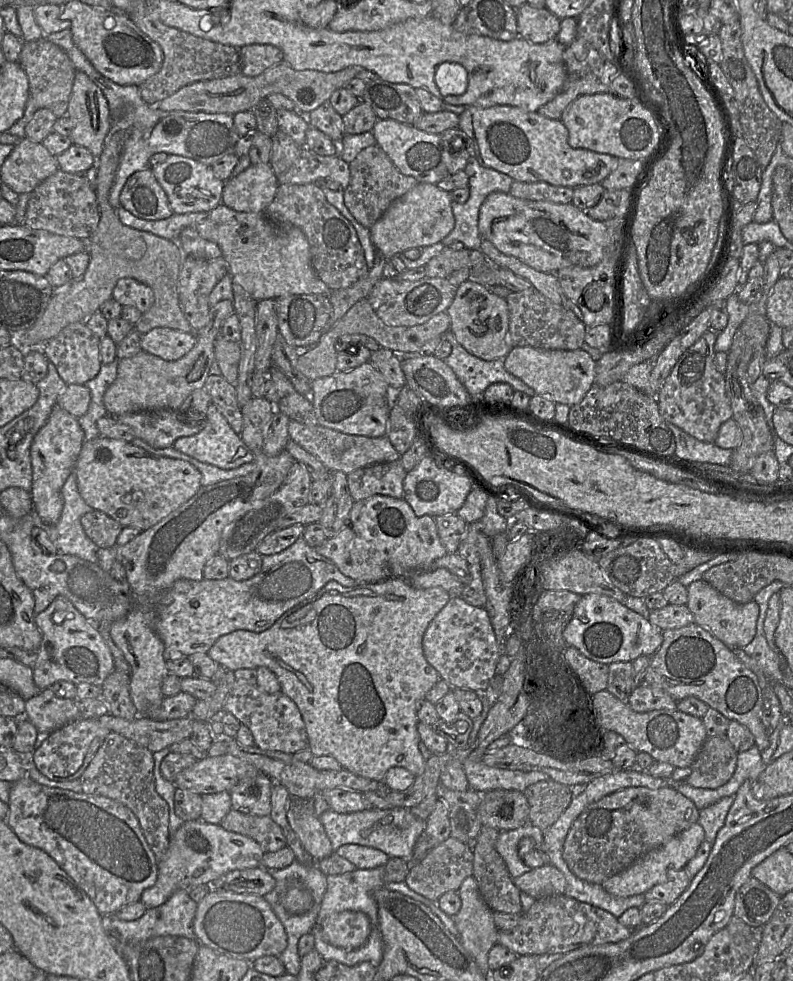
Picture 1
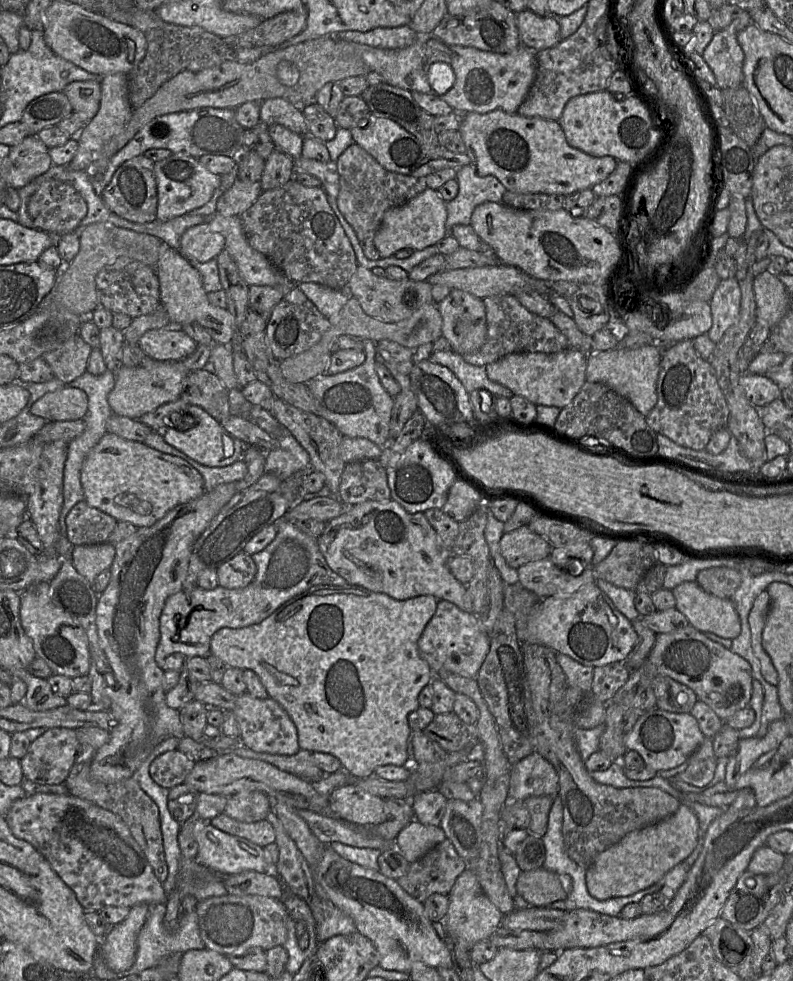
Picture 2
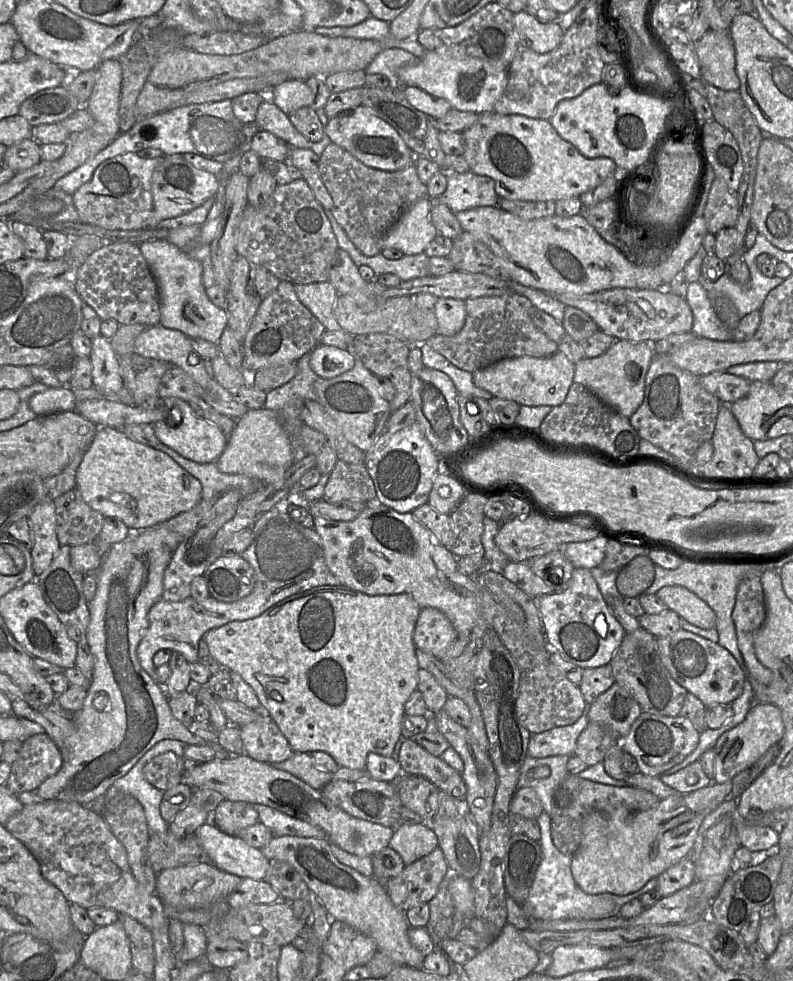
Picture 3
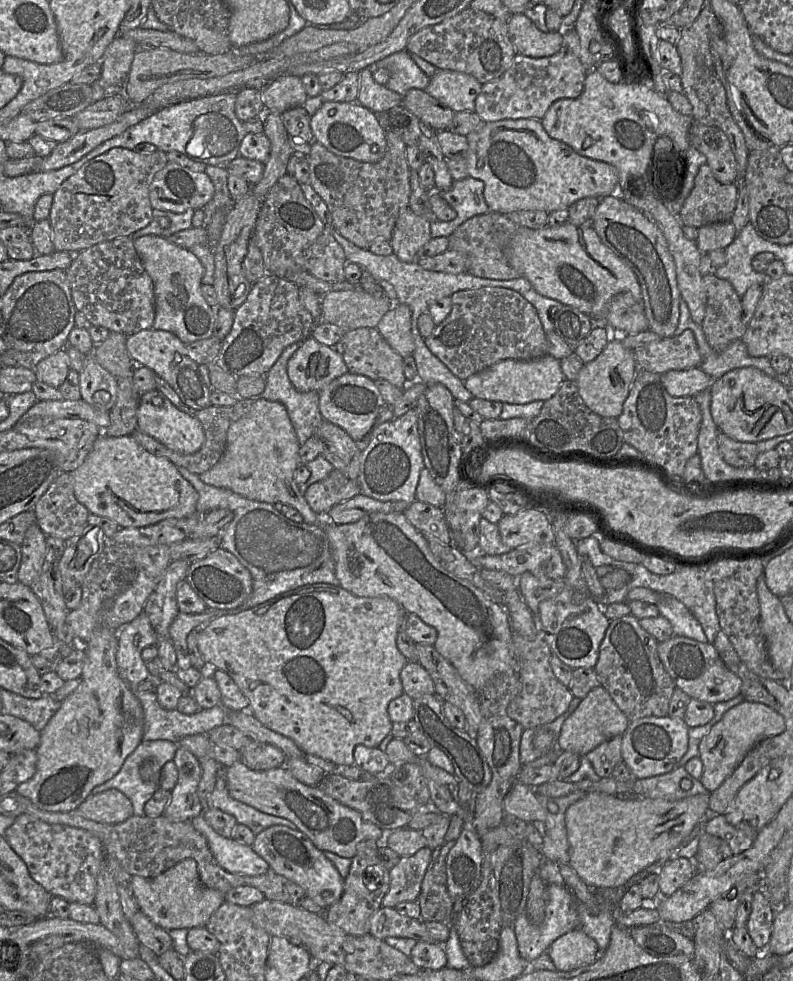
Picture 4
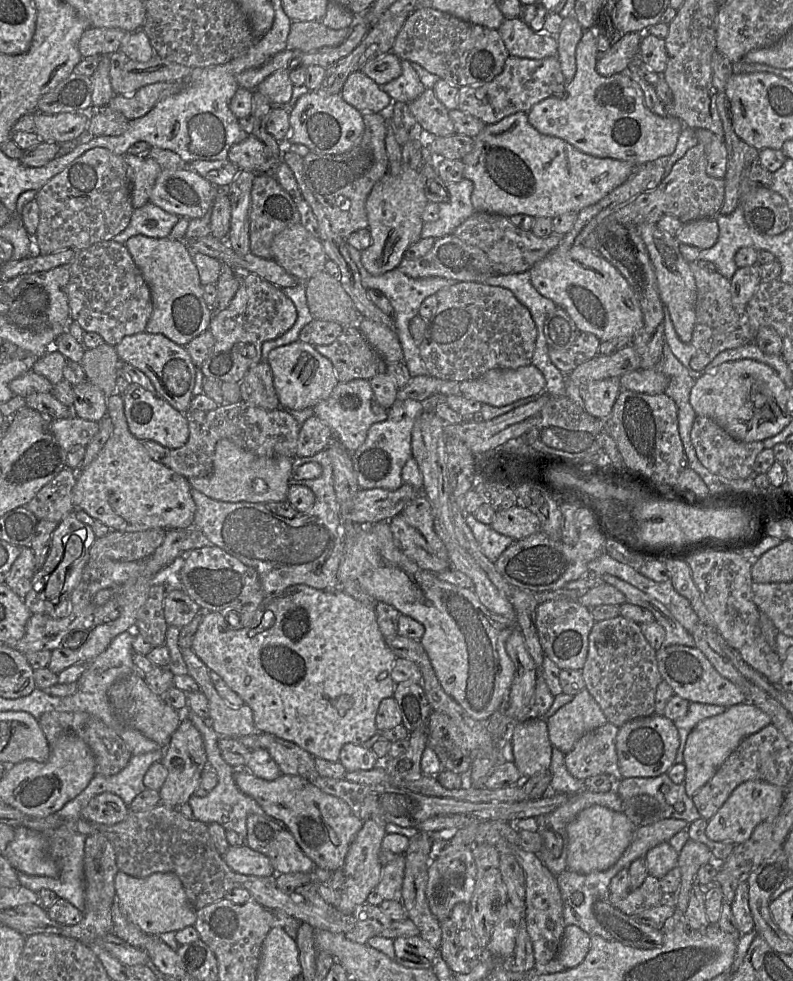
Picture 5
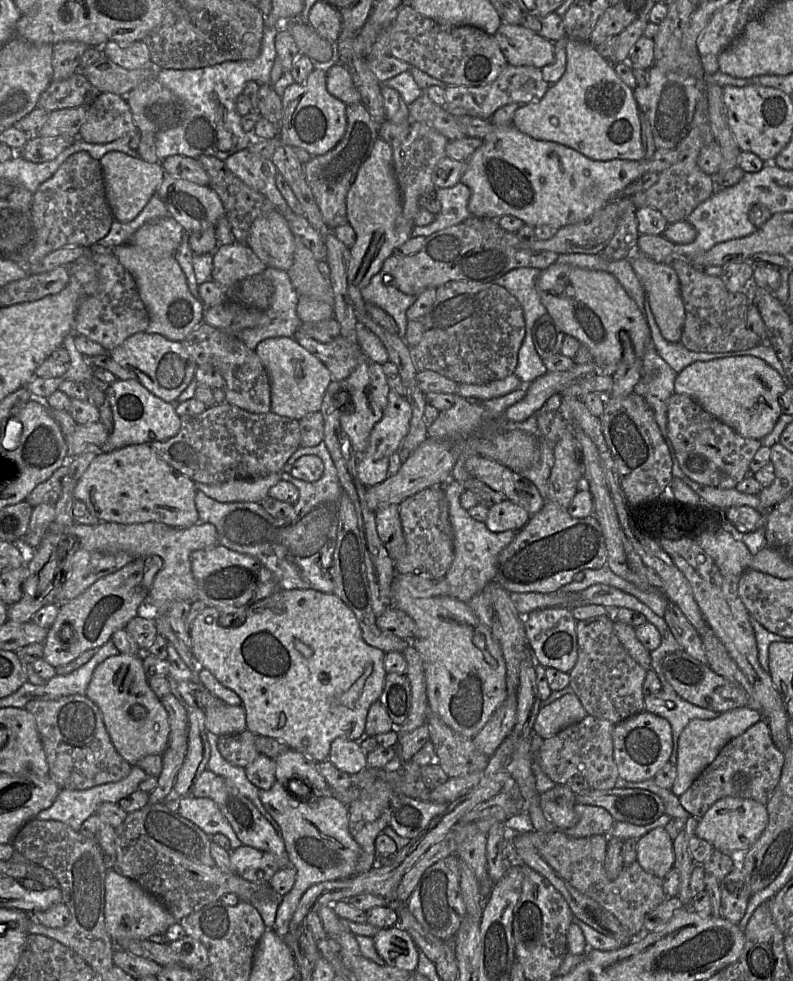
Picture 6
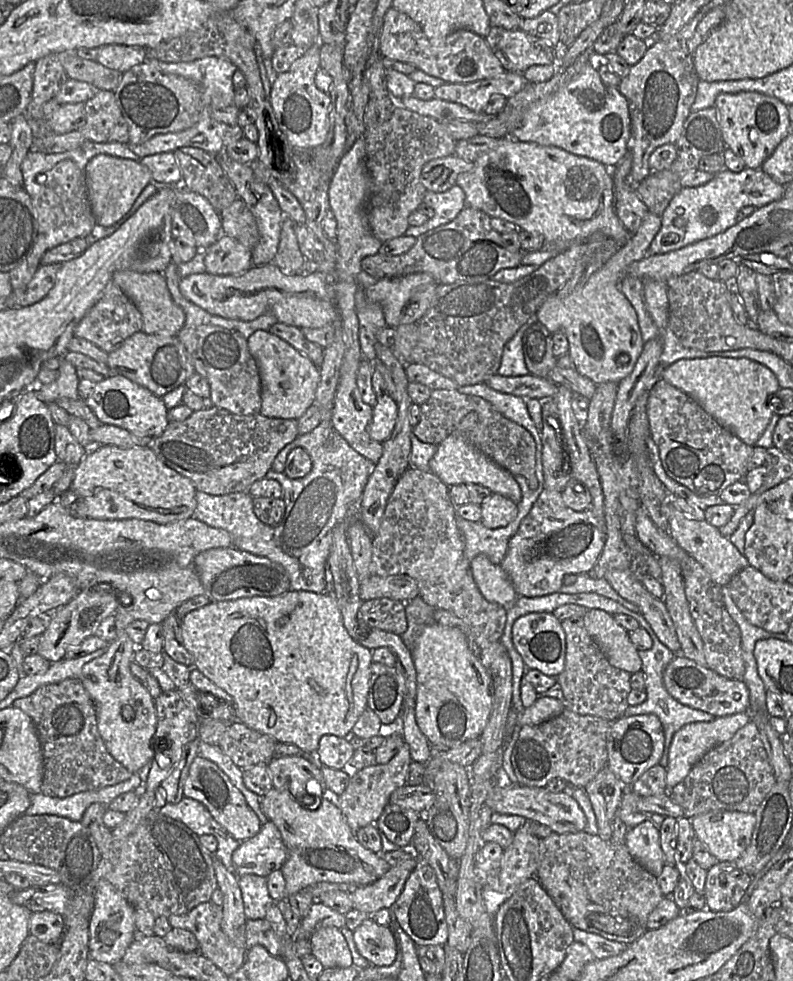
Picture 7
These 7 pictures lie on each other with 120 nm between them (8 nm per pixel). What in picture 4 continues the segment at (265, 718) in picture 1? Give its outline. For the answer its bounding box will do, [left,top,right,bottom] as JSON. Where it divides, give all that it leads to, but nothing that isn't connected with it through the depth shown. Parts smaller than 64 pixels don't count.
[241,739,287,771]

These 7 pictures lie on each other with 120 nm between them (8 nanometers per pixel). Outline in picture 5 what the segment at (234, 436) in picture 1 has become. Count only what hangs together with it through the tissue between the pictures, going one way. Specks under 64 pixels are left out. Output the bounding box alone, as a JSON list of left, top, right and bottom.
[120,383,189,449]

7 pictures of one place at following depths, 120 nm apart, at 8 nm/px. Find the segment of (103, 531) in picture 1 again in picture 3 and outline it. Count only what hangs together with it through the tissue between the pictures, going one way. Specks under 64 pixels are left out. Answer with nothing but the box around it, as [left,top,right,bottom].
[52,487,105,547]

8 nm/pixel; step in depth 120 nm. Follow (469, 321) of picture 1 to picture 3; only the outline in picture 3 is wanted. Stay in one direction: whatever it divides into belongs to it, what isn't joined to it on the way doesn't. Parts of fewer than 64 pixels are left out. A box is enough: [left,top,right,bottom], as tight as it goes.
[433,298,466,336]

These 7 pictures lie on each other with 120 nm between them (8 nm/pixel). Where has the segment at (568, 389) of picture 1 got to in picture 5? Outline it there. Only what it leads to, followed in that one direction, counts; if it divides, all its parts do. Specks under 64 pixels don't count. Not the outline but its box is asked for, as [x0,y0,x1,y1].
[459,364,546,407]

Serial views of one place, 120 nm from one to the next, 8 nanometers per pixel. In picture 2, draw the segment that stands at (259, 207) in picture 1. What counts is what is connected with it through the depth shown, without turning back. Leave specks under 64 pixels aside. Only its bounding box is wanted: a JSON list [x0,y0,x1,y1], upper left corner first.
[216,180,263,216]

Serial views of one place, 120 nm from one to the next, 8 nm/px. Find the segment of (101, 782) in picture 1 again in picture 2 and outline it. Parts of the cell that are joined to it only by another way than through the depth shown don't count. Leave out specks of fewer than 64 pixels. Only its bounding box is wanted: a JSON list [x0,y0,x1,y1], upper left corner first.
[64,727,168,883]

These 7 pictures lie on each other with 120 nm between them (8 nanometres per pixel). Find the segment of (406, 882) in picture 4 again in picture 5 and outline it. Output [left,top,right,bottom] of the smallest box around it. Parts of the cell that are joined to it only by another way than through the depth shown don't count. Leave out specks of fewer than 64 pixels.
[366,855,405,905]

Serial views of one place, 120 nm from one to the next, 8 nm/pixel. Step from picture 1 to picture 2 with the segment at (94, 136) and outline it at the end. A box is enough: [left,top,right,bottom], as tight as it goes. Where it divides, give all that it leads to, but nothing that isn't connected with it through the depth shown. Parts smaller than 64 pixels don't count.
[62,81,101,121]

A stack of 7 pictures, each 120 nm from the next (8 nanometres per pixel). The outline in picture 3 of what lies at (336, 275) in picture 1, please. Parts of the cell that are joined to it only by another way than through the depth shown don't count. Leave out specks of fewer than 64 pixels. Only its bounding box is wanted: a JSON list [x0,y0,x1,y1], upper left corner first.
[236,179,339,285]

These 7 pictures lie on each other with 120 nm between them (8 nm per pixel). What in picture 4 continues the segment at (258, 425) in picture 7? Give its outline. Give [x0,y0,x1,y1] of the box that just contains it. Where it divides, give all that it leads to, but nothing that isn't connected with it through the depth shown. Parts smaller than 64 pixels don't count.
[131,398,256,475]

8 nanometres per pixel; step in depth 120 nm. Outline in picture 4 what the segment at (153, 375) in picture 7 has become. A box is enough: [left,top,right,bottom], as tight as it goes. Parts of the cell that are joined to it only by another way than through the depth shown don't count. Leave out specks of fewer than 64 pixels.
[126,328,214,411]

